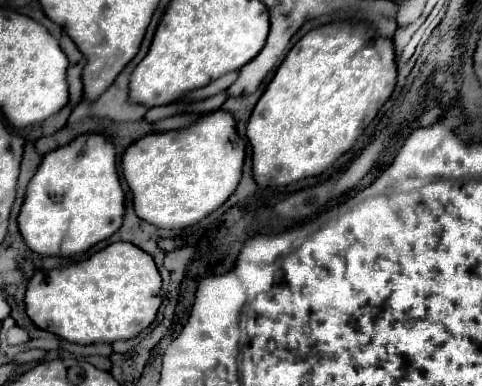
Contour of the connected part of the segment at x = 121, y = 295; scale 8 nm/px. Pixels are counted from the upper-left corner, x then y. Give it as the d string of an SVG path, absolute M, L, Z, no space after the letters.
M118 241L108 245L106 249L94 253L92 257L72 263L68 267L58 267L50 271L36 271L34 277L28 281L26 289L26 311L28 317L40 327L46 329L66 341L88 345L88 343L114 343L118 339L132 339L142 329L146 329L158 313L162 303L160 297L162 279L156 269L154 259L142 251L140 247Z

